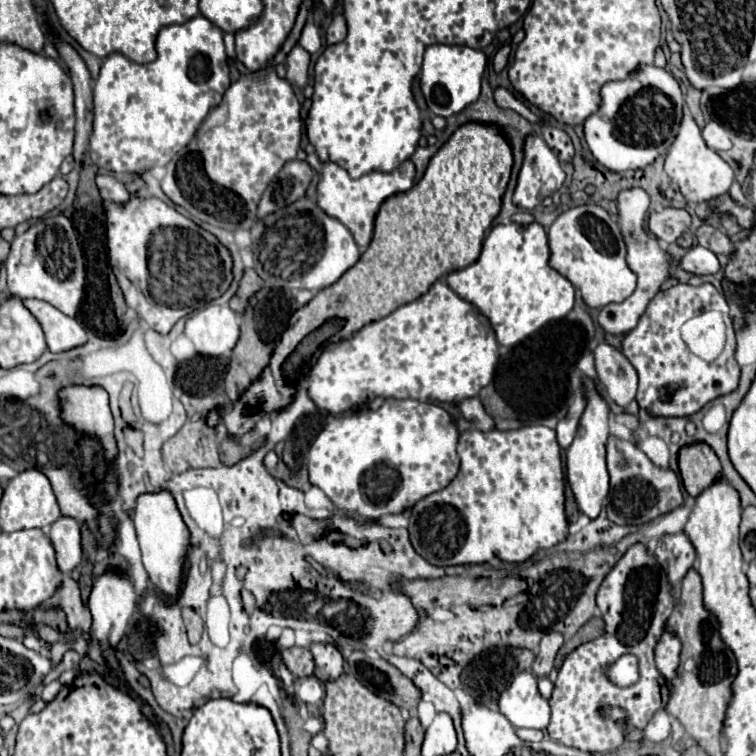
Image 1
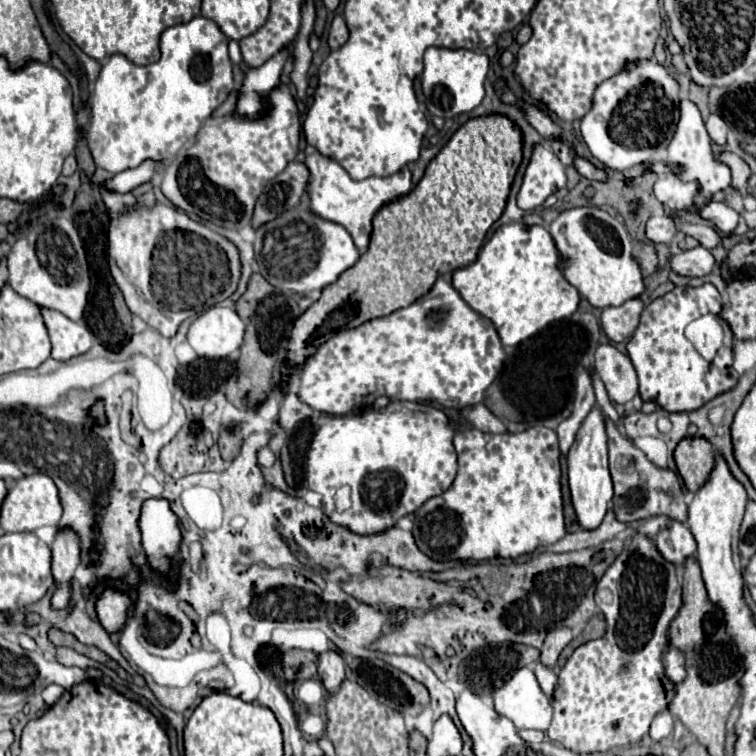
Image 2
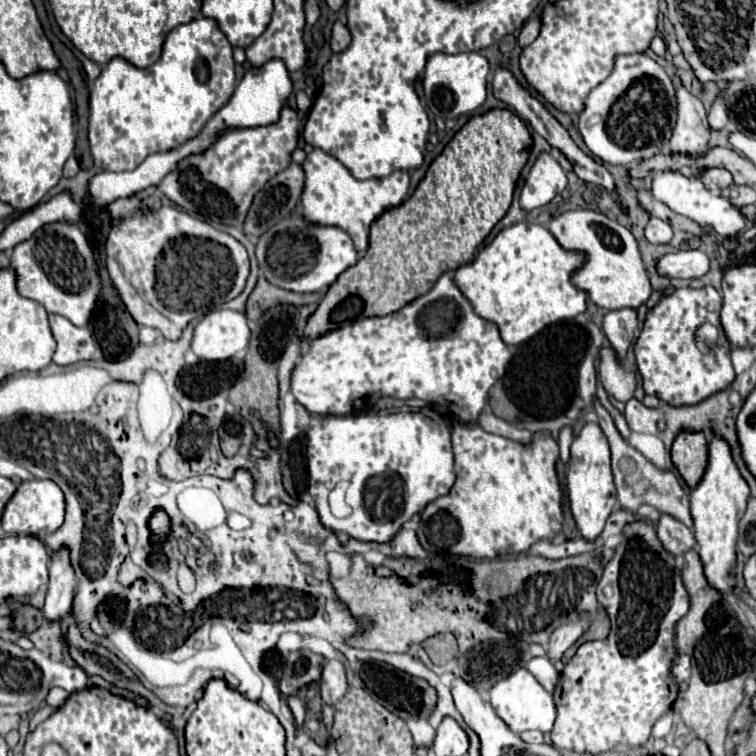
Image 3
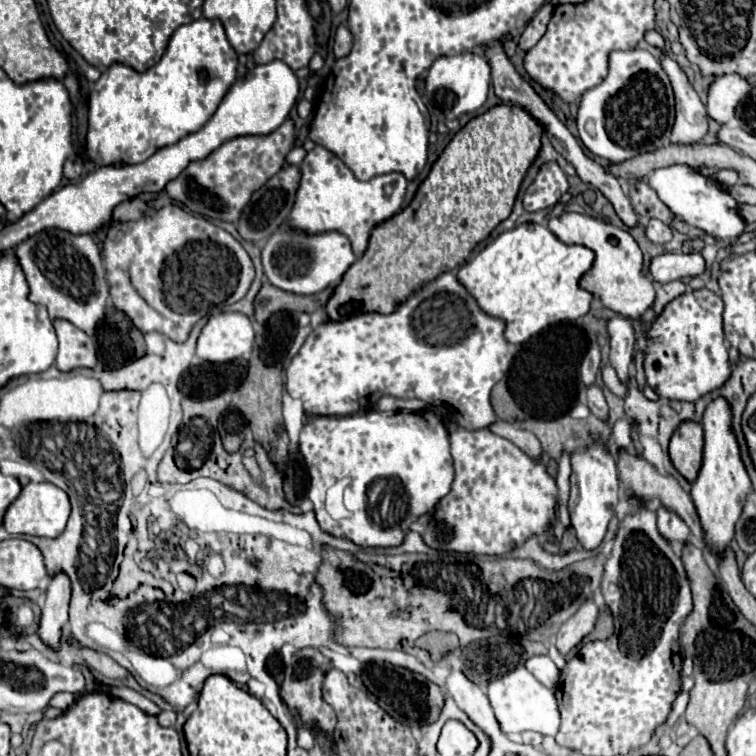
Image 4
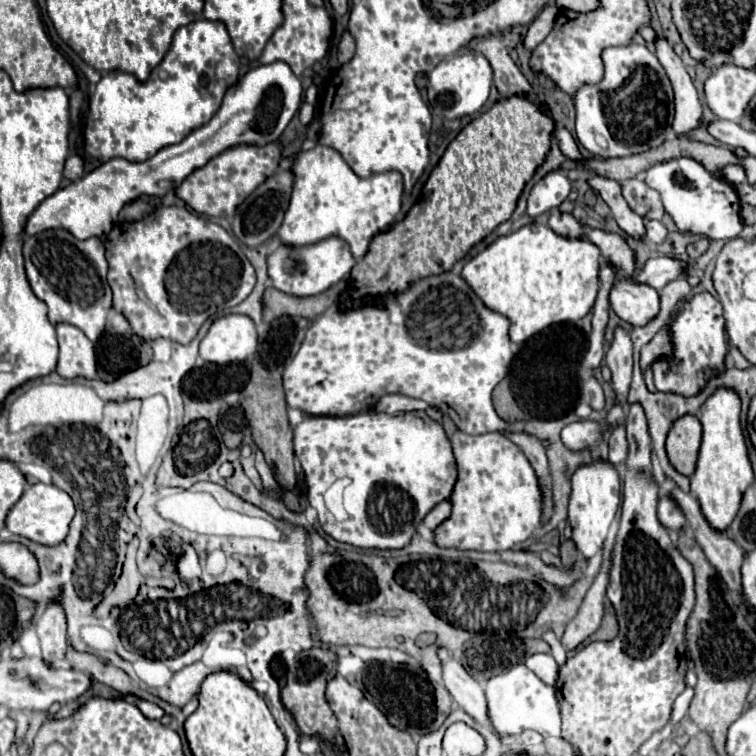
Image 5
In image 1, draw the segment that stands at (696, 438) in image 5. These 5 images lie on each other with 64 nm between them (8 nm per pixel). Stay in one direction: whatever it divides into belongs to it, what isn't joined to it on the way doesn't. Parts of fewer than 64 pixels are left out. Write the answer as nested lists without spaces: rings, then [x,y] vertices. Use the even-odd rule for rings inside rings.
[[[690,444],[680,450],[678,456],[682,484],[686,492],[696,498],[708,484],[714,484],[722,476],[722,466],[718,456],[708,444]]]

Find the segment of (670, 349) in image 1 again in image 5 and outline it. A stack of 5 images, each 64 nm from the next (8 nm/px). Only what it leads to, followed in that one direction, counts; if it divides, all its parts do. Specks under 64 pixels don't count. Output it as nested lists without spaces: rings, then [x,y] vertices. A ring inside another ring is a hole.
[[[700,292],[686,298],[682,310],[670,318],[668,334],[672,342],[672,354],[652,362],[654,384],[660,392],[672,392],[680,396],[696,396],[704,390],[712,376],[724,370],[724,358],[728,352],[722,304],[710,294]]]

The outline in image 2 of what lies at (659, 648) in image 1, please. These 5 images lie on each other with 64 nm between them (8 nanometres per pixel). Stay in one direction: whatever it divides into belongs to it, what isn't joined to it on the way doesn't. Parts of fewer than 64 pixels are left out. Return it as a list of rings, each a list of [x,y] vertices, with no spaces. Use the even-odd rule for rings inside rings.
[[[668,644],[668,652],[664,652],[664,672],[672,682],[682,682],[686,678],[684,668],[684,654],[680,660],[680,650]]]

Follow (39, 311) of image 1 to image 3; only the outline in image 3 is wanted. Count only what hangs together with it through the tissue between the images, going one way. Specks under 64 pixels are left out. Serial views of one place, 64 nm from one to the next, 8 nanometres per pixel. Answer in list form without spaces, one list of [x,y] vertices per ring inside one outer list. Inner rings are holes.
[[[50,314],[48,322],[52,336],[58,344],[52,358],[56,364],[66,366],[80,360],[90,360],[94,356],[94,336],[90,328],[74,326],[68,318],[60,314]]]

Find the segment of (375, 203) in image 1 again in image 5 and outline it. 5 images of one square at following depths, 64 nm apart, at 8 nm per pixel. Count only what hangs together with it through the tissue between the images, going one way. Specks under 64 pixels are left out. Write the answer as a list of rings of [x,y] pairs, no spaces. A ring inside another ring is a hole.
[[[322,144],[308,152],[300,152],[292,172],[296,176],[294,190],[278,230],[280,240],[288,246],[304,246],[328,236],[340,236],[350,244],[352,256],[360,260],[368,252],[370,240],[378,232],[388,230],[398,218],[404,192],[400,172],[374,174],[364,180],[352,172],[334,148]]]

